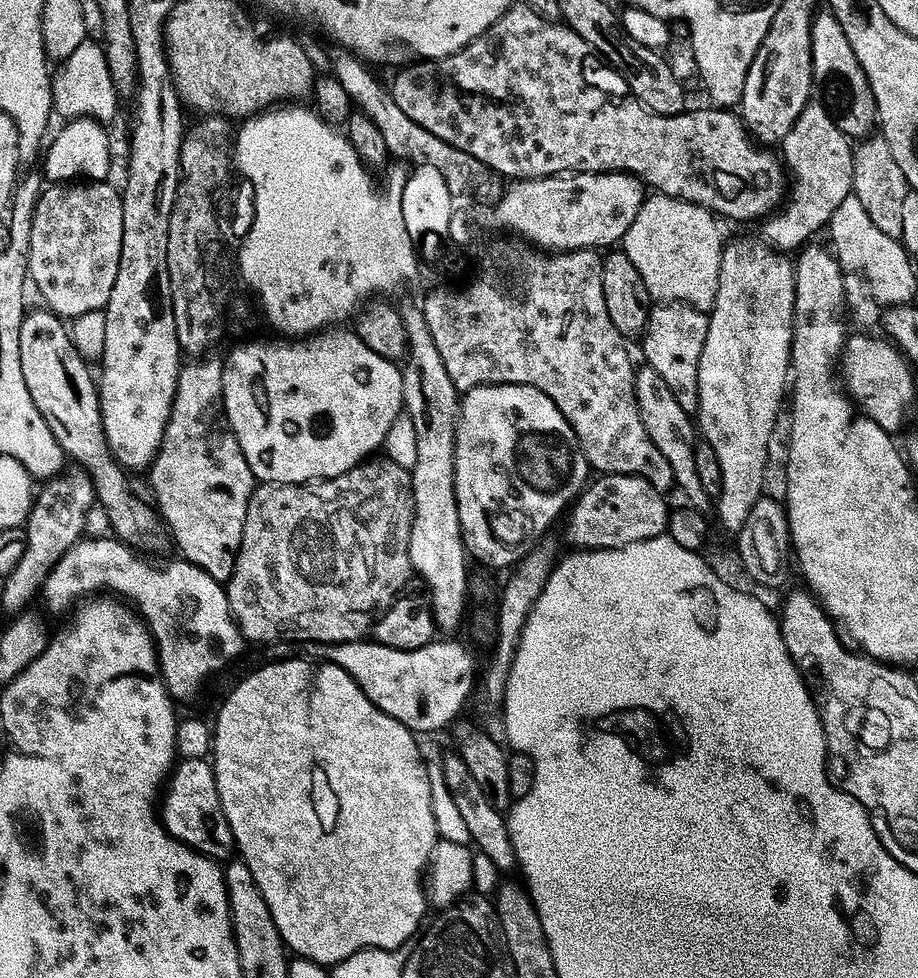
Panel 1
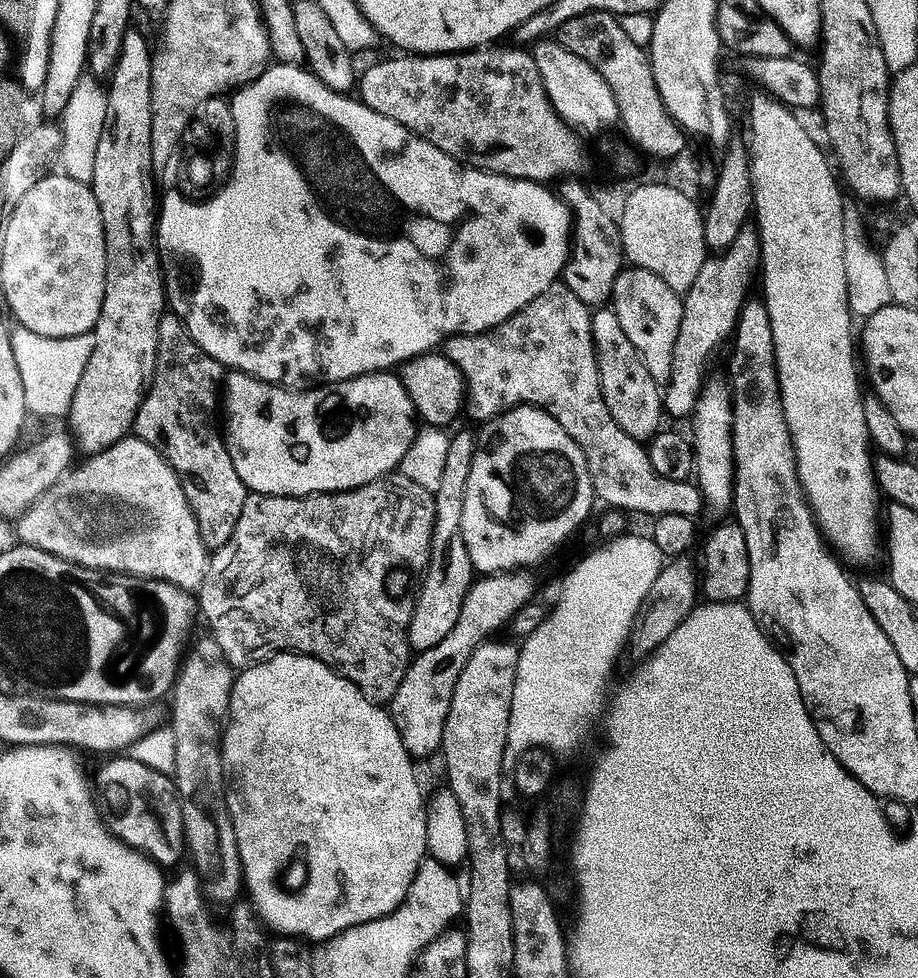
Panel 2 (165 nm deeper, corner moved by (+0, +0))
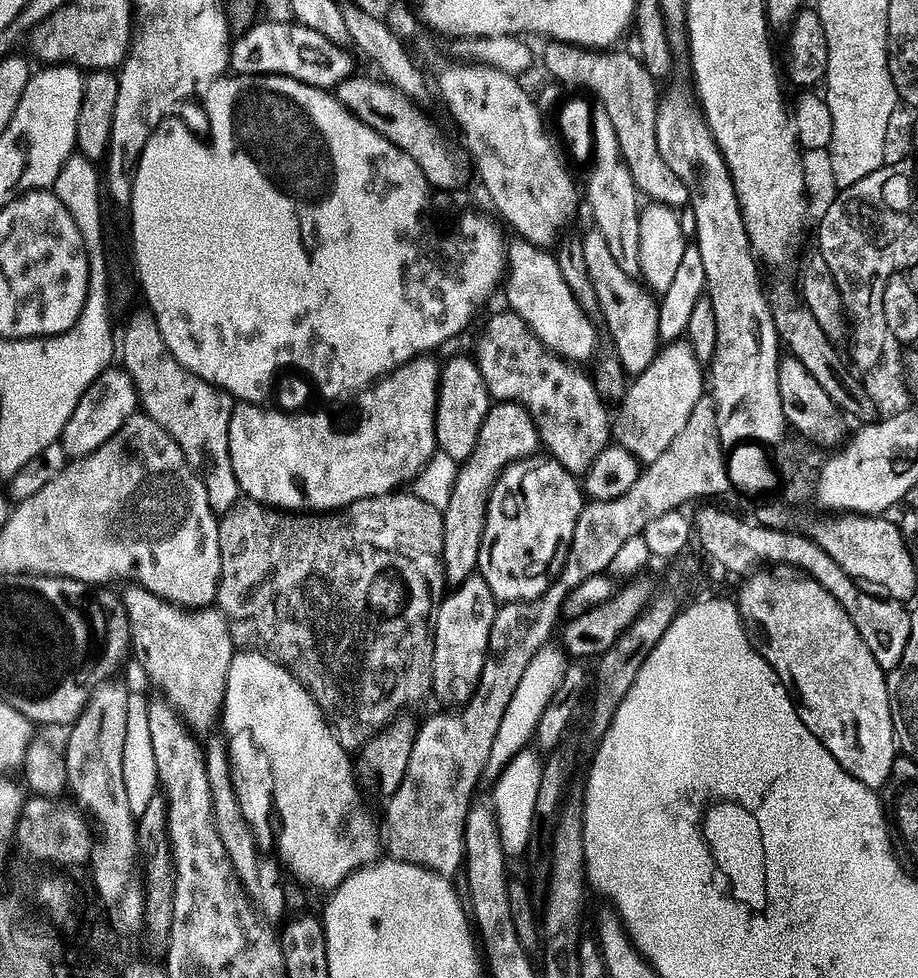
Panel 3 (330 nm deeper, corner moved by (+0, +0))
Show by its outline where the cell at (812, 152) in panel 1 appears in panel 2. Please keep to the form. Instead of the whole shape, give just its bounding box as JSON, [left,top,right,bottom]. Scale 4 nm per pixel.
[663,230,760,417]

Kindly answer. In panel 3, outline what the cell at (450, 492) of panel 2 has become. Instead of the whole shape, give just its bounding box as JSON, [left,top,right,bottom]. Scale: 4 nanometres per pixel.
[444,402,541,586]

